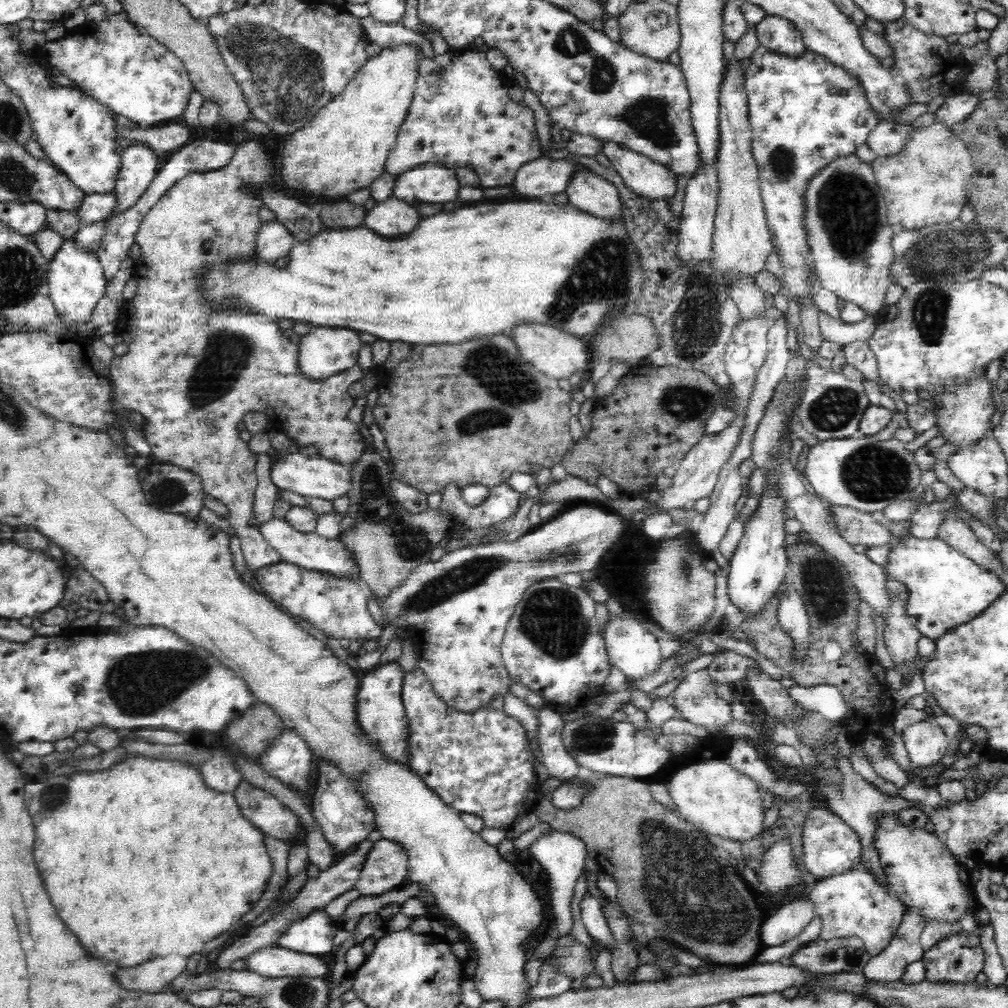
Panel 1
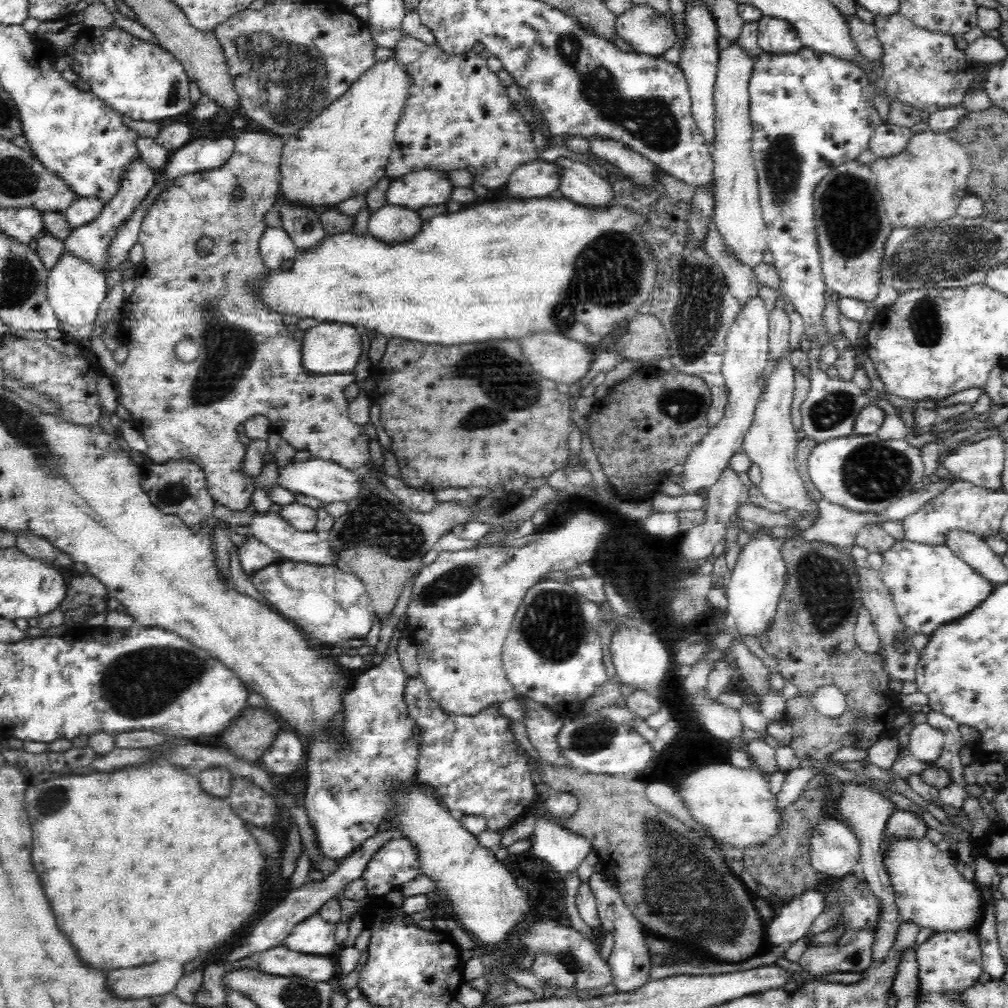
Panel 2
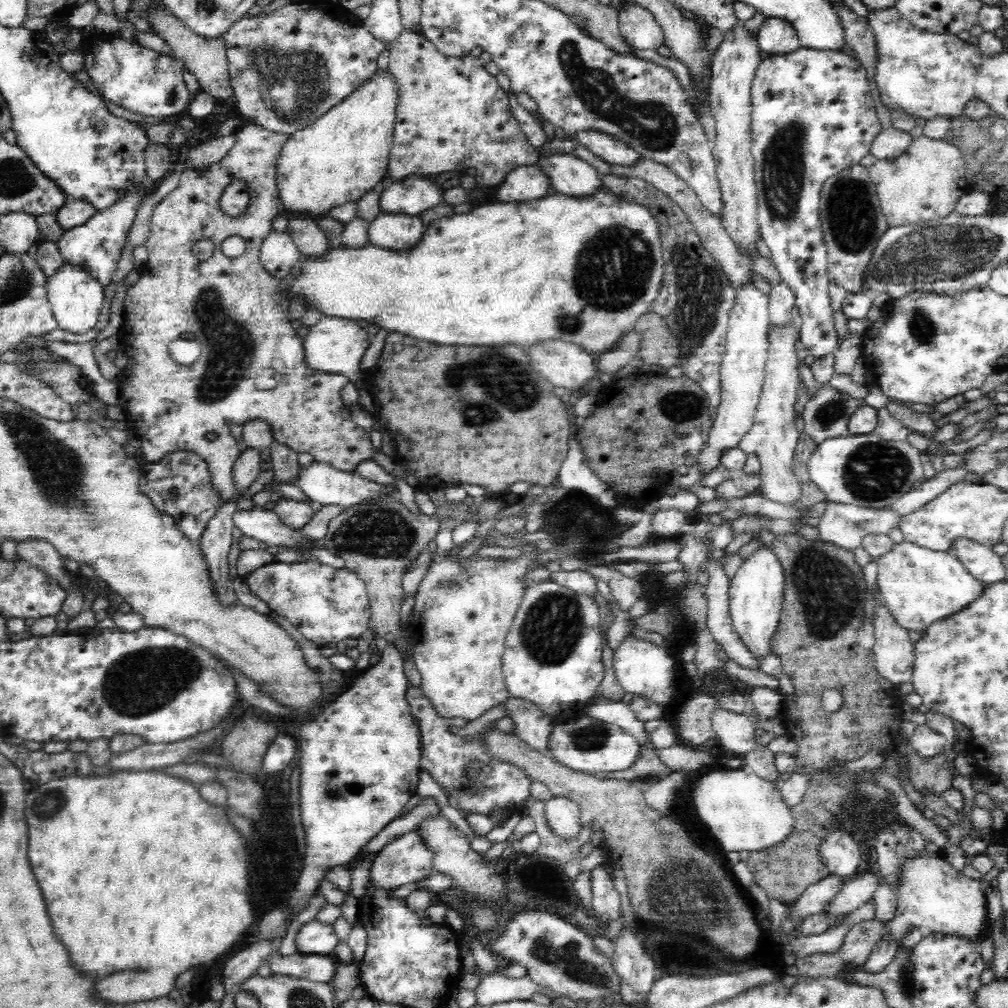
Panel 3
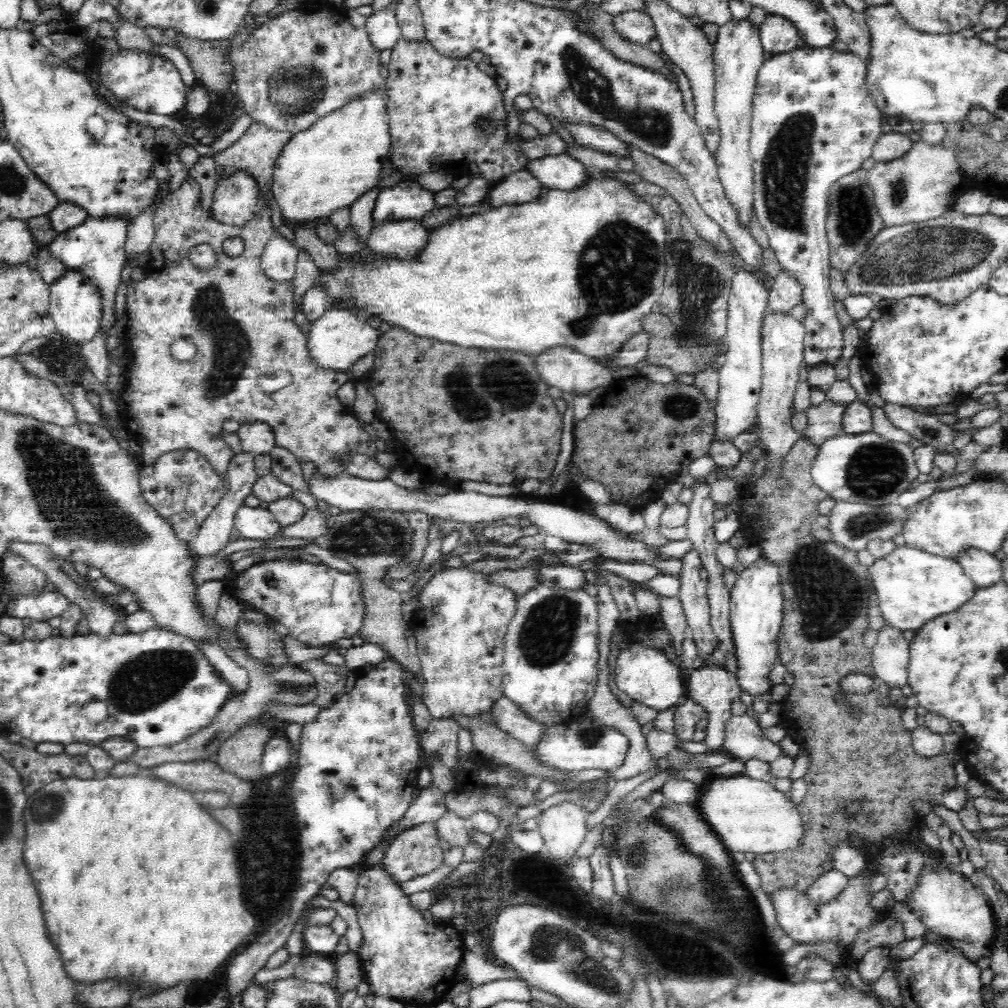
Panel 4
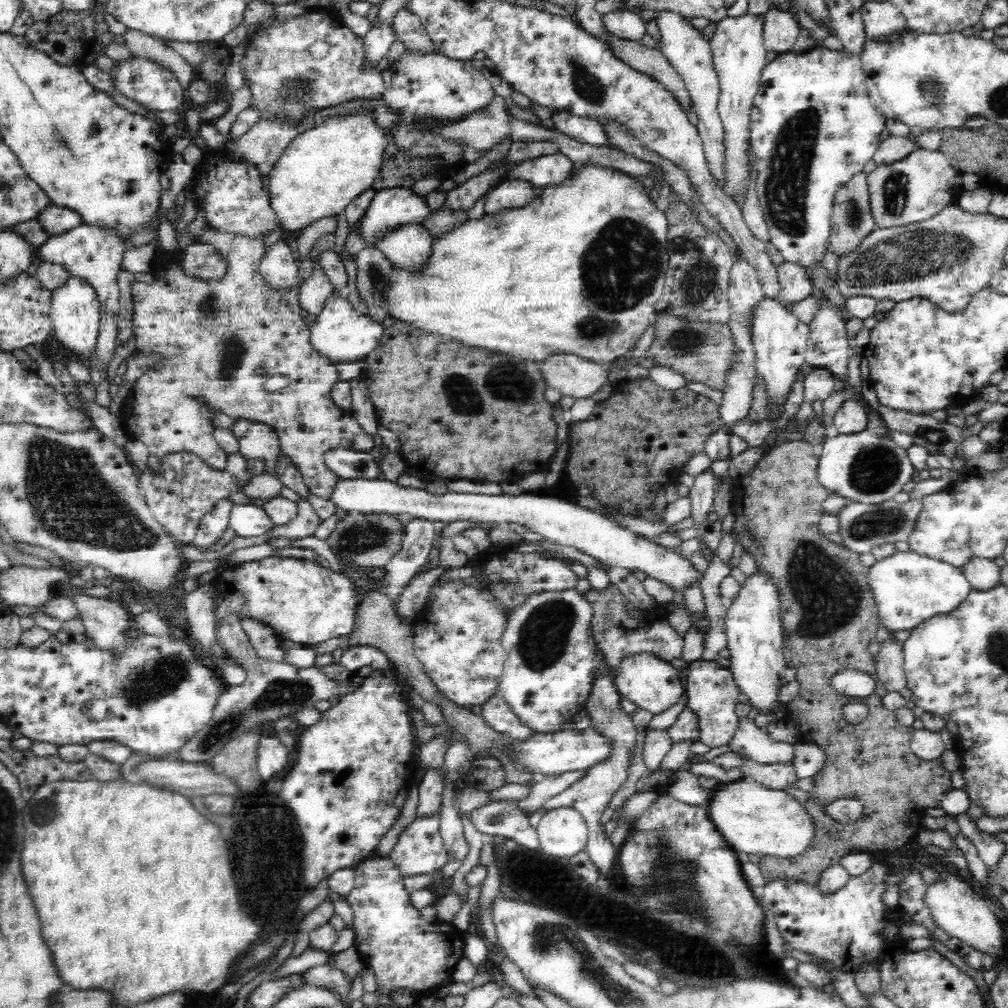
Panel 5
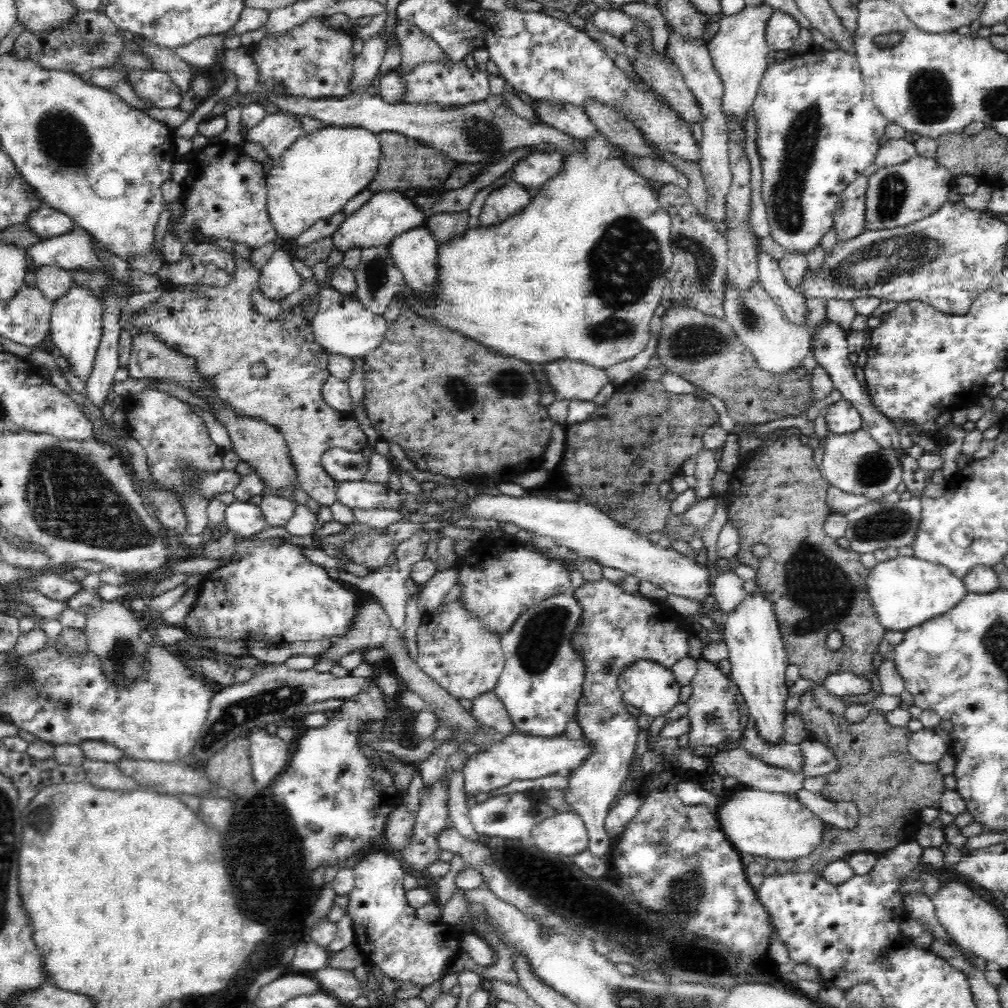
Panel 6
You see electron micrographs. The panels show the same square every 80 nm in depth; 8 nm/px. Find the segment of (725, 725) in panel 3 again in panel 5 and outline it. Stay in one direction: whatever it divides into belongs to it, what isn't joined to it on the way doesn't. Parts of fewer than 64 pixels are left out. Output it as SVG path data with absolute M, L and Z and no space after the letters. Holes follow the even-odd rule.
M752 716L739 719L739 725L729 742L732 751L760 764L792 763L795 745L776 742L769 732L754 725Z

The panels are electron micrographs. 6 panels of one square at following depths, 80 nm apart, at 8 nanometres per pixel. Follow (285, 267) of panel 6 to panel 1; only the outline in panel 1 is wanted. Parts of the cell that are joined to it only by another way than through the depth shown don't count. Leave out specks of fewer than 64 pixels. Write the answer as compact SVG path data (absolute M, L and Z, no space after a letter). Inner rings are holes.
M278 220L262 223L259 226L256 240L256 256L272 264L279 258L288 256L294 242L296 242L288 229L286 229L286 225Z

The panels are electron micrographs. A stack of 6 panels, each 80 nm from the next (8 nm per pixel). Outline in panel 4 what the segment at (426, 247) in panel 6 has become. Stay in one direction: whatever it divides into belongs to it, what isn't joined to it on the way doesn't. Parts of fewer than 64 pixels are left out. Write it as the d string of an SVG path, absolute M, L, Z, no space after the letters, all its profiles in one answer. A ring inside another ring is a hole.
M392 220L371 229L367 247L382 252L388 259L413 259L429 239L427 228L417 220Z

